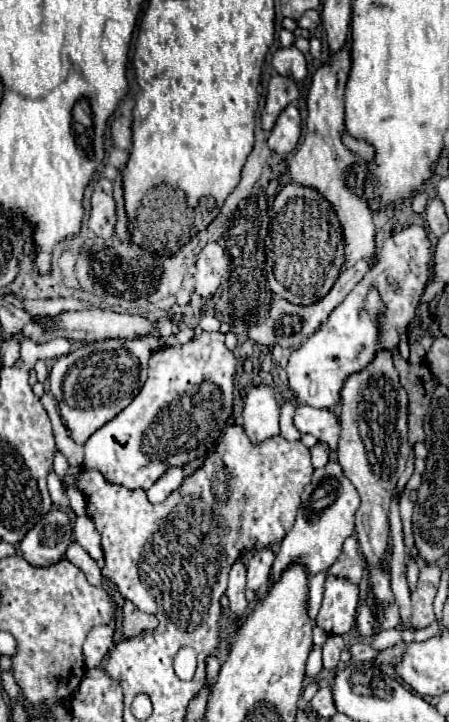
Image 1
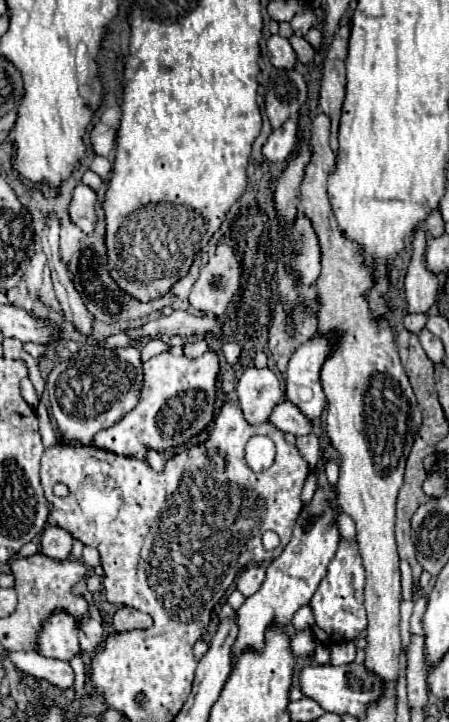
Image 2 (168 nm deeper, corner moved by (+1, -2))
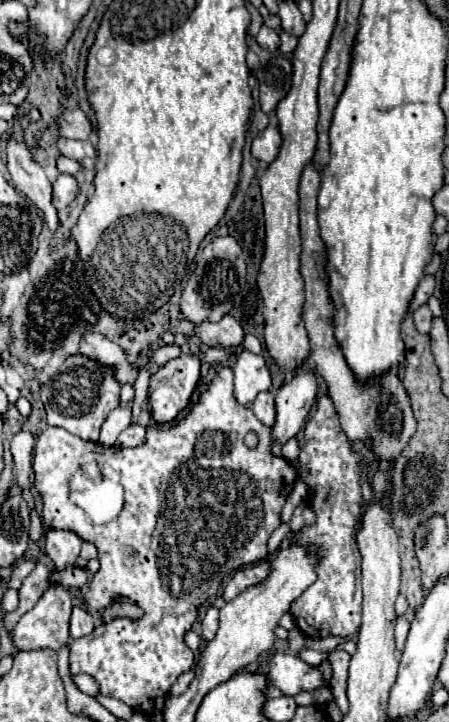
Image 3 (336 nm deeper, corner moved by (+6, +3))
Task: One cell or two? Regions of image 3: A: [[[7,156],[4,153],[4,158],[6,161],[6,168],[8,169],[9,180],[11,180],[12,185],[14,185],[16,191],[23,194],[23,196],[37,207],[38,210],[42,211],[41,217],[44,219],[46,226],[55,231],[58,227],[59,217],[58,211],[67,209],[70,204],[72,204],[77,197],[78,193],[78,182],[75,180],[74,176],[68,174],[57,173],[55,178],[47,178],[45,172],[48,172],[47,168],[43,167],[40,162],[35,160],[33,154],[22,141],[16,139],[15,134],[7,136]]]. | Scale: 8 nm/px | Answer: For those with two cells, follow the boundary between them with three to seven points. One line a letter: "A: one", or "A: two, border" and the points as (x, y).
A: two, border (52, 180), (51, 202), (58, 210)

